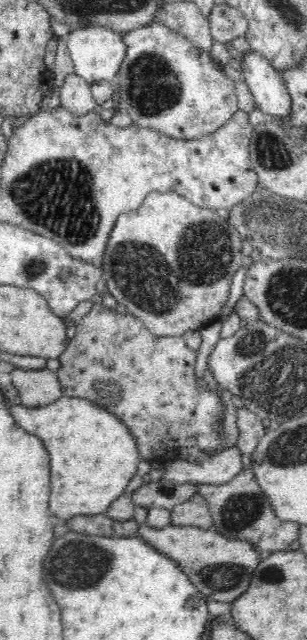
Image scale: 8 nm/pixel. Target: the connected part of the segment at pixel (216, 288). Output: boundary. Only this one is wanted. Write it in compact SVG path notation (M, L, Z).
M153 191L136 212L122 213L113 226L103 250L102 270L106 286L116 302L126 306L127 312L139 318L156 336L181 337L187 330L200 331L214 322L228 300L232 276L243 258L243 238L226 218L216 210L193 205L176 192Z

